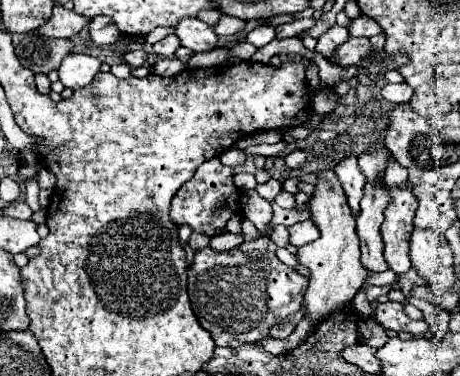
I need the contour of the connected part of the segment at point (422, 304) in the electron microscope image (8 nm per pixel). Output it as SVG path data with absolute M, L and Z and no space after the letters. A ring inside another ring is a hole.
M412 298L412 304L422 310L422 316L424 316L426 324L434 324L436 322L436 314L440 312L436 306L432 306L428 300L418 300L418 298Z

